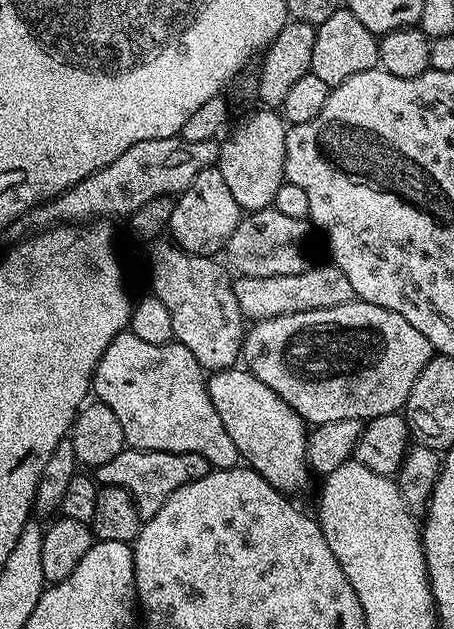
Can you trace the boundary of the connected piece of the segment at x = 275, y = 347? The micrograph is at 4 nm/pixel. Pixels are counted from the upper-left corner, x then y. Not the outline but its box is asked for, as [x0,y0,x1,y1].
[242,300,434,427]

